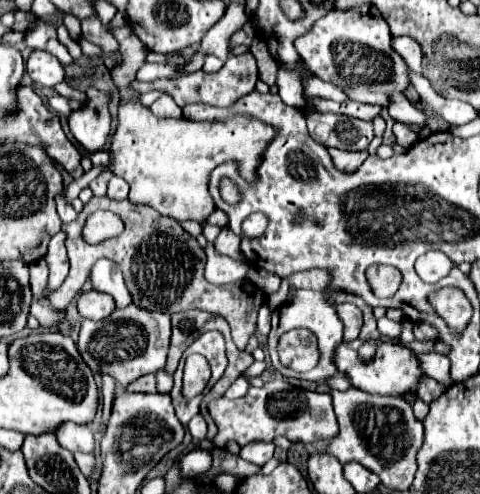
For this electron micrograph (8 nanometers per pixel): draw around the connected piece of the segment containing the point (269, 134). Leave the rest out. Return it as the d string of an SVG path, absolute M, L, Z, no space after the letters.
M129 23L113 29L113 37L119 43L119 51L123 55L123 63L111 71L111 77L119 89L119 115L117 115L117 131L111 143L111 161L109 165L93 166L80 178L74 179L65 187L65 200L71 202L79 193L97 178L103 169L115 171L121 179L131 185L129 201L149 205L161 215L167 215L177 221L197 221L203 223L211 211L215 209L213 199L209 195L209 173L223 161L235 159L239 163L241 173L247 173L247 181L253 181L255 169L261 161L263 151L275 137L275 129L251 117L229 117L225 121L209 123L209 121L187 121L181 119L159 119L149 107L139 103L139 93L131 87L135 81L135 73L145 63L147 49L135 37Z

